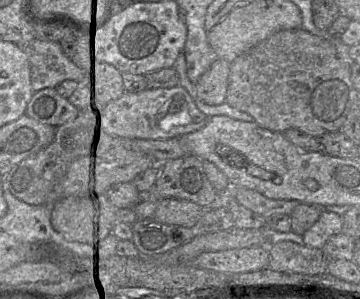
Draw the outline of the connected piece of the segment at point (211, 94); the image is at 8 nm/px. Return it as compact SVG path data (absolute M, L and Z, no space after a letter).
M217 59L195 83L196 94L208 105L226 103L227 78L231 63Z

